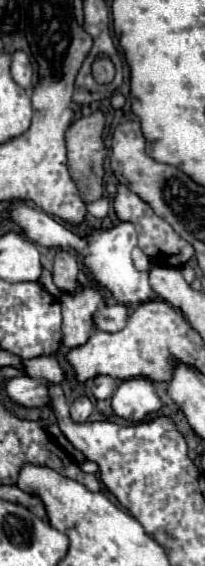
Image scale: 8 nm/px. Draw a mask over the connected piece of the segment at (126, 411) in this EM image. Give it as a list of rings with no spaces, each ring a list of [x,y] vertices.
[[[134,377],[120,383],[112,395],[112,409],[126,421],[142,421],[162,407],[154,385],[146,377]]]

